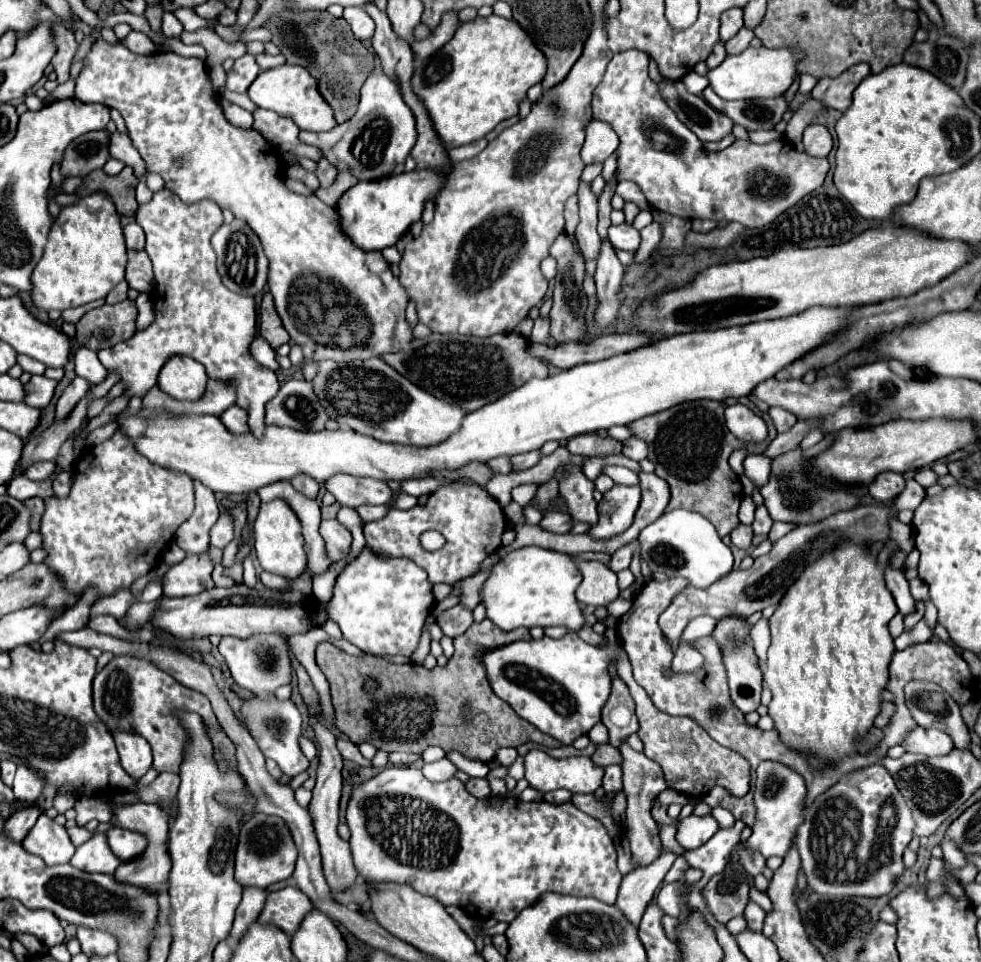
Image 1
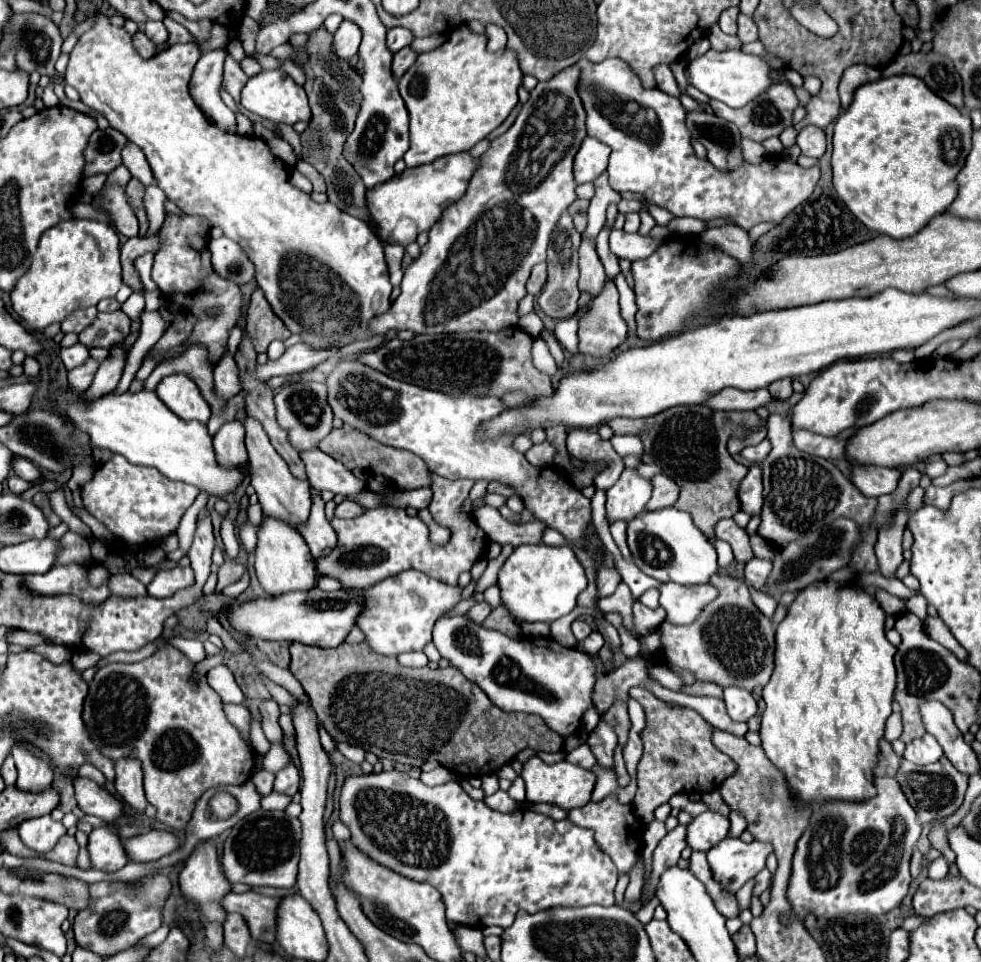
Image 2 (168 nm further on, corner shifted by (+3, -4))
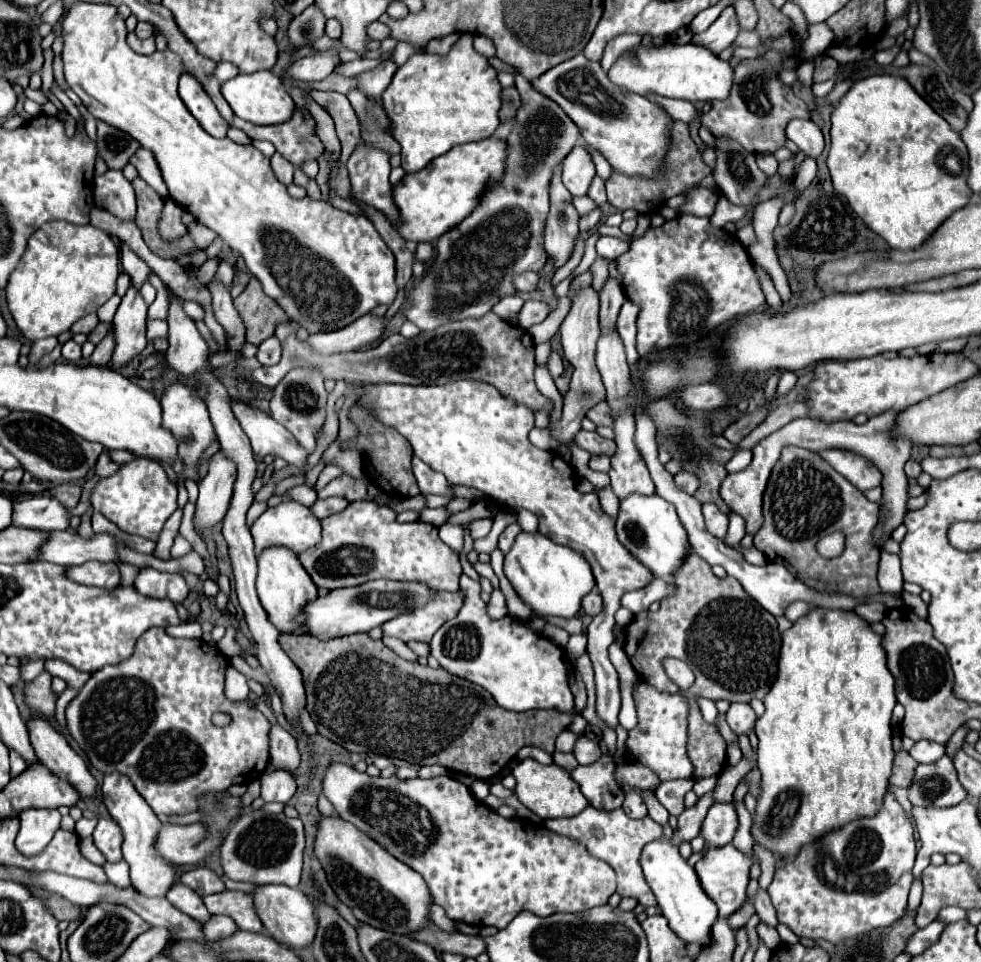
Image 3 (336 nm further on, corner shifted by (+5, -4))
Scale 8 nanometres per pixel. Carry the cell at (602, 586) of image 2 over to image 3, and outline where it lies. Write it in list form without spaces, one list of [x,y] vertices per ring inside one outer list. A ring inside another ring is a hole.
[[[597,589],[589,591],[589,593],[583,597],[581,607],[583,607],[583,611],[585,611],[587,615],[591,615],[591,617],[593,617],[593,615],[597,615],[597,613],[603,609],[603,599],[601,599],[599,591],[597,591]]]

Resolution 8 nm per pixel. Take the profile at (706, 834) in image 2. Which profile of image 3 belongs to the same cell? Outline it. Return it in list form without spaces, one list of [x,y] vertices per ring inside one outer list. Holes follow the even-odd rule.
[[[715,803],[707,813],[699,835],[709,847],[723,847],[725,843],[731,843],[735,829],[737,813],[733,803]]]

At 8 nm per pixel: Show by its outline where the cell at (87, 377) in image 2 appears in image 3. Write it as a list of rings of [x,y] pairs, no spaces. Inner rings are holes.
[[[109,333],[93,351],[93,355],[89,357],[89,365],[95,365],[95,367],[101,367],[101,365],[107,365],[109,359],[111,359],[111,353],[113,353],[113,333]]]

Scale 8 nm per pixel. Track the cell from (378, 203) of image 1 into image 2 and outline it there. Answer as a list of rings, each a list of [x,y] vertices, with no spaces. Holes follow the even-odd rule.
[[[469,151],[445,155],[429,165],[419,165],[415,169],[405,169],[401,175],[393,175],[387,183],[367,191],[367,205],[375,223],[379,223],[377,237],[383,243],[409,245],[417,239],[419,233],[429,231],[449,207],[465,191],[479,167],[479,159],[471,157]]]

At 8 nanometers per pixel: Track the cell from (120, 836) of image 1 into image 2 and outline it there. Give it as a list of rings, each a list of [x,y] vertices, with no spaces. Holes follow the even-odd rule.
[[[149,831],[143,835],[135,835],[131,839],[123,841],[125,853],[129,855],[131,861],[147,863],[147,861],[157,861],[169,853],[173,853],[179,847],[177,835],[169,831]]]

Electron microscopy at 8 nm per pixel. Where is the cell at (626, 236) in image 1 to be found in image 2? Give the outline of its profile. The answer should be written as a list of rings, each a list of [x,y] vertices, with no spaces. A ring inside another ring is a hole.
[[[613,229],[609,235],[611,253],[615,253],[621,259],[629,259],[629,261],[649,257],[661,243],[663,241],[643,237],[639,233],[625,233],[625,231],[617,231],[617,229]]]

